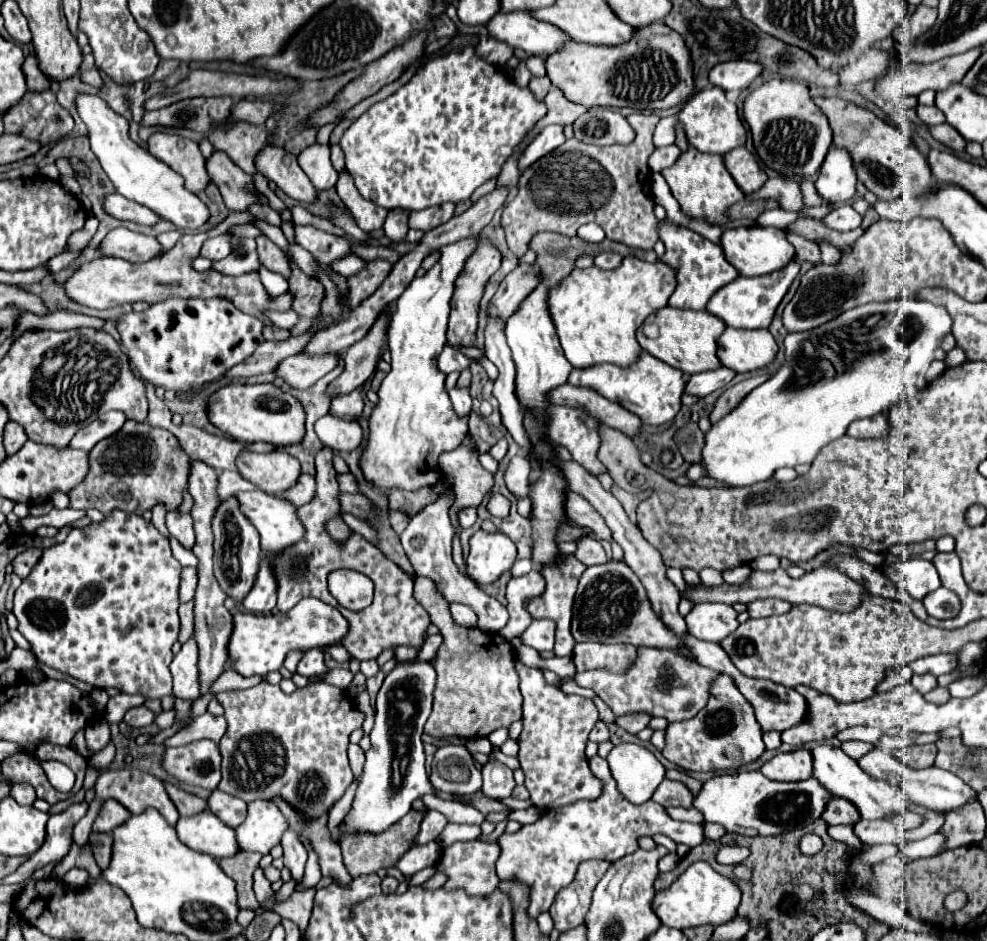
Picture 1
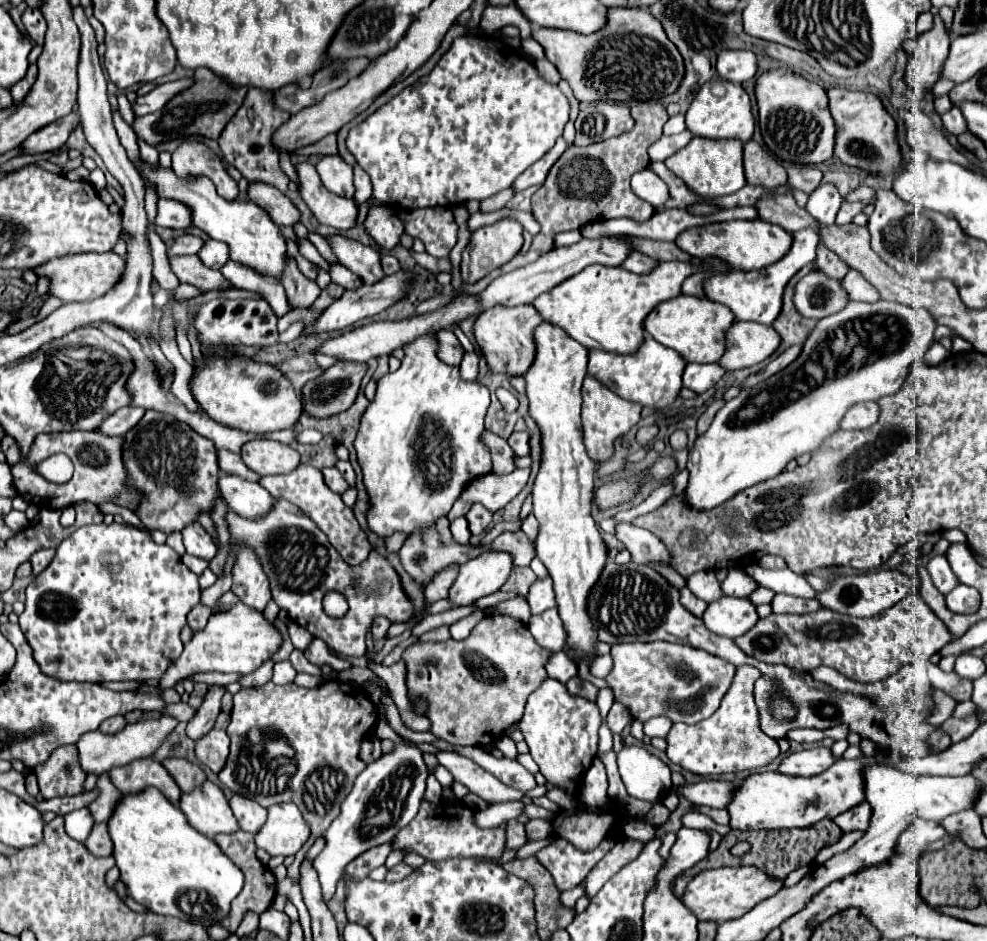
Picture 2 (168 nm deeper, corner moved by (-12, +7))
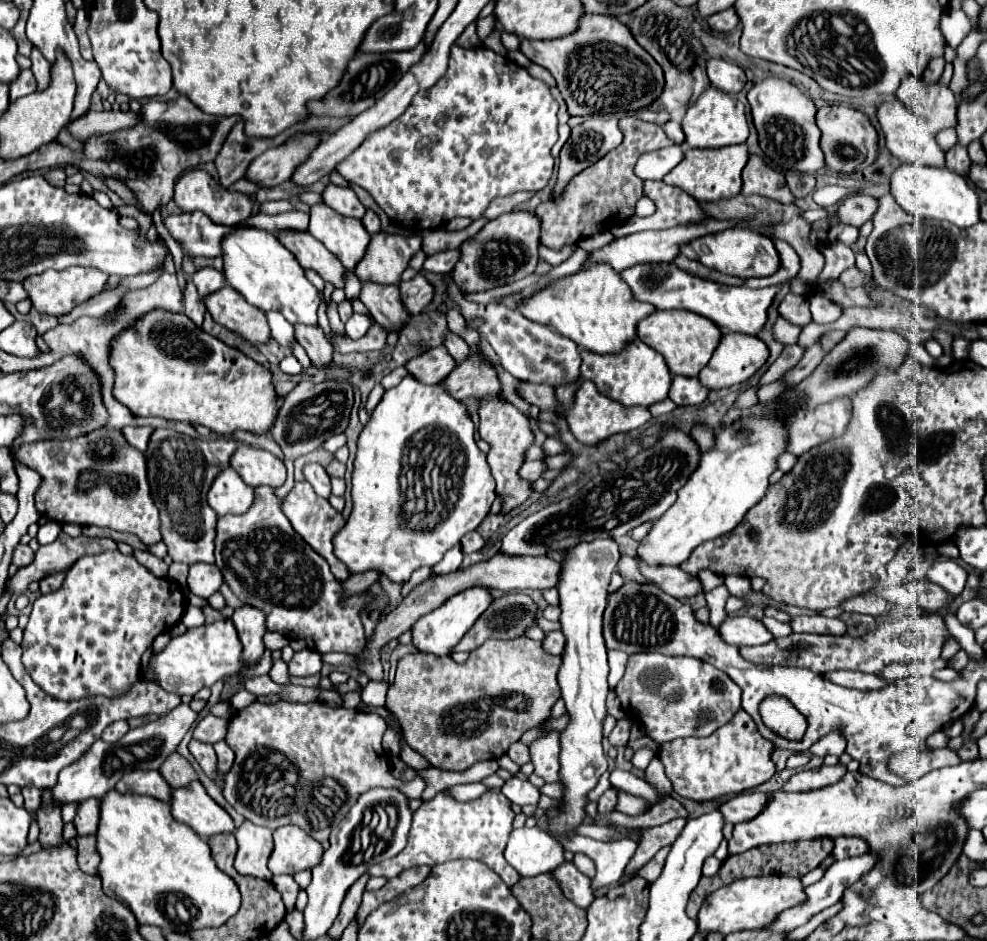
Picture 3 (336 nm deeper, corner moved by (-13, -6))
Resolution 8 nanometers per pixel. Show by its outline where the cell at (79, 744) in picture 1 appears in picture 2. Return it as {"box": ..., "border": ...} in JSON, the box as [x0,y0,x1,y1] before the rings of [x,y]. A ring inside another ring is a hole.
{"box":[78,716,176,774],"border":[[[160,716],[158,720],[142,720],[136,724],[128,724],[122,732],[118,734],[102,734],[100,730],[86,732],[78,740],[78,754],[80,754],[80,764],[88,774],[104,774],[112,770],[114,766],[126,766],[132,760],[138,758],[148,758],[160,744],[162,740],[176,728],[176,720],[170,716]]]}

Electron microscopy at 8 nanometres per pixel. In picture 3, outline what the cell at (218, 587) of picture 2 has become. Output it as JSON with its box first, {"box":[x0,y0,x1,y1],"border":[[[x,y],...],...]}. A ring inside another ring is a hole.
{"box":[215,487,369,655],"border":[[[255,487],[255,499],[247,513],[219,517],[215,527],[215,565],[223,573],[229,589],[241,601],[251,599],[251,607],[257,607],[265,613],[265,625],[269,631],[279,631],[289,639],[303,639],[307,641],[309,649],[317,653],[355,655],[365,641],[359,611],[369,599],[365,595],[343,599],[343,589],[339,583],[335,583],[327,561],[321,555],[315,555],[315,551],[311,551],[311,547],[307,547],[307,543],[293,531],[289,519],[281,511],[281,501],[283,499],[275,497],[273,487]],[[237,575],[251,575],[251,593]]]}

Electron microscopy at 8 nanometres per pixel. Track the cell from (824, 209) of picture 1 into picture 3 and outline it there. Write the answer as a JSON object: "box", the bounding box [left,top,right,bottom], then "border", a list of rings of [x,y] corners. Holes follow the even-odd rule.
{"box":[743,155,795,203],"border":[[[751,155],[745,169],[743,169],[743,195],[761,195],[779,203],[793,203],[795,197],[791,195],[785,175],[771,169],[765,165],[763,158],[757,155]]]}

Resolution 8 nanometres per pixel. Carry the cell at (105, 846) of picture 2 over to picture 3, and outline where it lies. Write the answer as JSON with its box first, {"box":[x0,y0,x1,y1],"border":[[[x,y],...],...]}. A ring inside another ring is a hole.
{"box":[77,835,99,875],"border":[[[77,835],[77,861],[79,861],[79,867],[89,873],[89,875],[95,875],[97,873],[97,865],[99,865],[99,855],[95,855],[95,837],[93,835],[87,835],[87,837],[81,837]]]}

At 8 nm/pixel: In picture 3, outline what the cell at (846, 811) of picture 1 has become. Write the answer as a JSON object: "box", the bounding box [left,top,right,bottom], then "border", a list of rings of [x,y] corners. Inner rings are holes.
{"box":[833,837,869,861],"border":[[[839,837],[835,839],[835,847],[833,847],[833,859],[841,861],[847,857],[859,857],[865,855],[869,851],[867,843],[863,843],[863,839],[851,839],[851,837]]]}

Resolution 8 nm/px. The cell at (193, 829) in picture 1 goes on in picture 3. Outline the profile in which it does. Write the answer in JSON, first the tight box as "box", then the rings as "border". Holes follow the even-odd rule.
{"box":[171,781,235,839],"border":[[[191,781],[187,787],[181,787],[177,791],[171,793],[171,815],[179,821],[179,823],[185,823],[189,825],[201,839],[207,839],[209,835],[215,835],[215,833],[229,833],[235,829],[233,825],[233,819],[229,817],[229,813],[219,807],[203,789],[203,785],[199,781]]]}

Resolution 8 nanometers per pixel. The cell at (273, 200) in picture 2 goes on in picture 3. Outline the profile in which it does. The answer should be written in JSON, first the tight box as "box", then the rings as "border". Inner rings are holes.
{"box":[279,231,345,289],"border":[[[293,231],[291,235],[283,235],[283,239],[279,241],[295,255],[295,259],[303,269],[317,271],[323,277],[323,281],[333,283],[333,287],[337,289],[345,287],[343,265],[311,233]]]}

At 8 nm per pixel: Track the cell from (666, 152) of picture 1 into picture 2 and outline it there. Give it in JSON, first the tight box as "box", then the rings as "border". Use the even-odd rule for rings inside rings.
{"box":[648,130,692,162],"border":[[[684,130],[682,134],[678,136],[662,136],[658,142],[654,142],[648,150],[650,154],[650,160],[656,162],[656,160],[666,160],[668,156],[676,154],[680,148],[684,148],[688,142],[692,140],[692,132],[690,130]]]}

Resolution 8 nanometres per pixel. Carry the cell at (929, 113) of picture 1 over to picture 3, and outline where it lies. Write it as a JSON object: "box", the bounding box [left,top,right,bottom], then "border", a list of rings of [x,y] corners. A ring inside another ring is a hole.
{"box":[945,147,971,177],"border":[[[953,147],[947,151],[945,155],[945,167],[961,177],[967,177],[969,167],[971,167],[971,159],[967,159],[967,147]]]}

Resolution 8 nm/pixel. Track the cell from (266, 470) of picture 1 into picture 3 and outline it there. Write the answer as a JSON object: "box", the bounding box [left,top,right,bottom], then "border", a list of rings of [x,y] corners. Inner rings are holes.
{"box":[229,445,287,487],"border":[[[239,445],[239,449],[229,459],[229,465],[251,487],[259,487],[259,485],[281,487],[287,477],[287,469],[283,461],[275,459],[267,451],[259,451],[249,445]]]}

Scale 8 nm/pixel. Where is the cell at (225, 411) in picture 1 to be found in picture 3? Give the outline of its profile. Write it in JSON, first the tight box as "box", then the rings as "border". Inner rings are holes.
{"box":[109,309,277,437],"border":[[[153,309],[139,317],[131,327],[123,329],[113,339],[109,349],[109,365],[115,373],[113,397],[129,407],[133,415],[205,425],[219,437],[227,437],[237,429],[267,433],[271,429],[271,423],[275,421],[277,393],[273,389],[269,369],[255,363],[239,349],[229,347],[213,335],[205,333],[185,313]]]}

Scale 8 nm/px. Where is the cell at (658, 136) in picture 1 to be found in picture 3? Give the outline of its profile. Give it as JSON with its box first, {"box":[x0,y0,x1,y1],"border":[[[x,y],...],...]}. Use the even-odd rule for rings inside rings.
{"box":[663,119,685,143],"border":[[[673,119],[663,125],[663,131],[665,131],[665,135],[667,135],[669,139],[673,139],[675,143],[683,143],[683,139],[685,139],[681,125],[679,125],[677,121],[673,121]]]}

